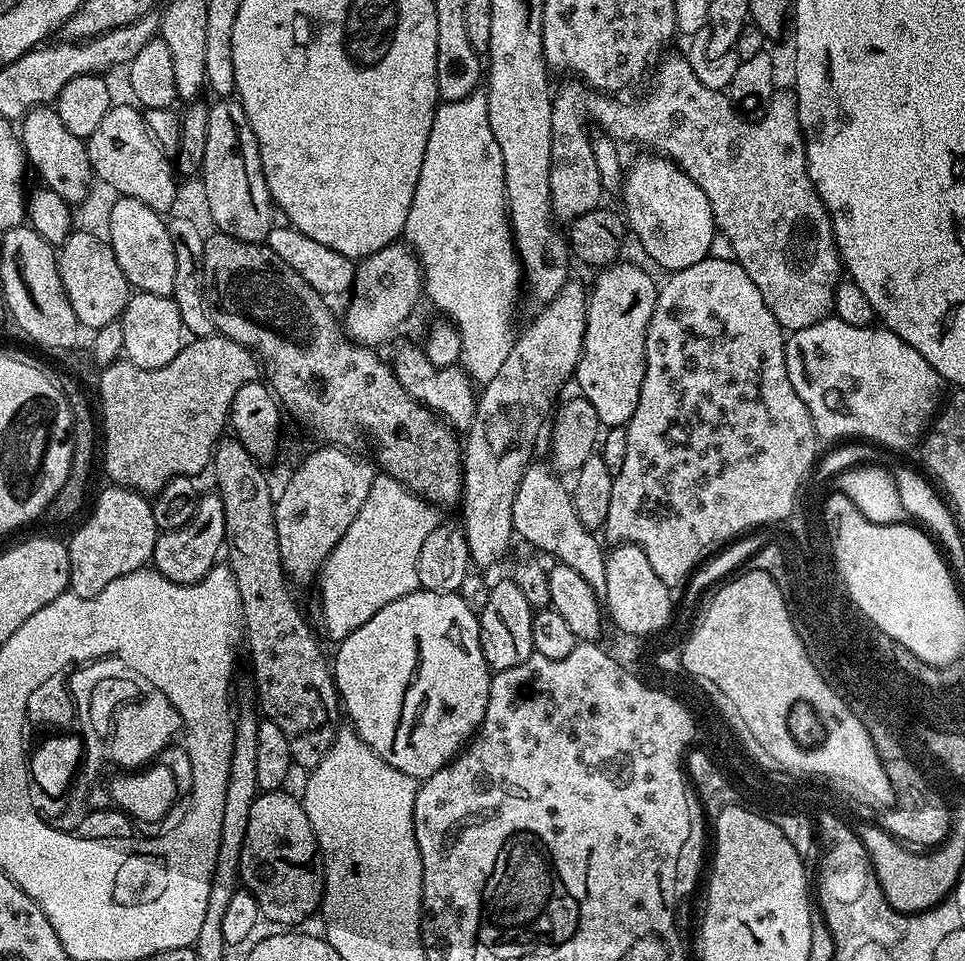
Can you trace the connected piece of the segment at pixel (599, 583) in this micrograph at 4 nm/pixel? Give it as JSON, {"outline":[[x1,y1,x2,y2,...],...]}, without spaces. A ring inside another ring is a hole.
{"outline":[[533,462,522,474,522,482,514,494,513,533,519,539,521,536,526,543,533,544,538,551,549,552,553,561,570,566,570,570,582,574,596,595,602,598,606,594,605,549,600,549,599,542,592,537,595,536,593,529,582,526,578,513,574,511,571,491,555,476,557,473,545,464]]}

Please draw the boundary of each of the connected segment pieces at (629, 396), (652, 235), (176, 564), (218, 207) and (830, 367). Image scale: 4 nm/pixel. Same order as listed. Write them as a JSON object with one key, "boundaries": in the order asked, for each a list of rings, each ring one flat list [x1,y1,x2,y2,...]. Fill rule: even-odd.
{"boundaries":[[[617,262,614,264,609,264,608,267,599,269,595,273,596,281,593,282,592,288,590,284,590,291,587,293,586,296,586,307,584,309,584,345,582,346,582,354,580,355,580,361,578,362,578,366,576,367,576,371,574,373,574,384,577,384,578,387,580,387,579,395,583,397,583,399,586,399,590,402,590,406,594,406,594,414,598,414,598,418,600,419,601,425,605,429,610,428,623,428,627,426,627,424,630,422,630,418,634,414,634,409,638,406,638,398,642,395,642,378,644,377,644,371,646,370,646,330,650,326,650,318,654,314,654,306,656,305,656,294,658,291,658,284,657,281,652,281,652,276,650,273,647,272,644,268,639,268,636,264,624,264,625,262]],[[644,155,648,156,630,164,622,189,622,212,631,235,633,232,640,239,645,254,658,267,668,268,669,273,708,259,710,242,717,236,718,229,706,194,702,194,699,186,667,156]],[[204,494,195,501,195,505,196,513,190,522,180,528,161,531,156,537,150,564,155,571,170,578,170,582,198,582,217,563,216,551,220,547,221,551,226,544,226,514,222,510,222,498,218,494]],[[220,98,208,109,208,129,206,130,206,154,204,155,204,200,208,203,208,212,212,215,215,227,219,231,230,234,239,240,251,244,267,241,272,232,272,212,274,205,272,195,266,186,266,178,262,174,262,162,258,154,258,142,254,138,254,130,250,130,250,122,244,113,244,107,236,98]],[[835,318,820,320,814,326,806,326,802,330,791,333,784,341,784,353,786,354,786,374,790,374,790,386,794,386,794,394,798,394,798,398,802,398,802,402,806,402,806,410,810,410,810,418,814,422,817,437,821,441,840,442,845,438,855,438,857,441,871,442,876,446,885,444,888,448,908,448,916,439,917,443,927,433,946,396,946,391,944,392,946,381,940,377,938,370,934,370,934,366,930,366,930,362,926,362,926,358,922,358,922,354,918,354,918,350,914,350,914,346,902,342,902,338,898,338,898,334,889,332,883,326,863,328,862,326,850,326]]]}

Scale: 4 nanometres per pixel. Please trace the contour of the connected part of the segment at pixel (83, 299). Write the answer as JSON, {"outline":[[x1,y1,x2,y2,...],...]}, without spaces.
{"outline":[[74,230,68,235,66,242,59,245,56,261,66,298,70,298,70,306,81,329,95,330,119,321,128,305,130,285,107,240]]}

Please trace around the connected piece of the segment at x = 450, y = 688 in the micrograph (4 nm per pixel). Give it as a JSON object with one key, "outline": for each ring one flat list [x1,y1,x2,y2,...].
{"outline":[[417,590,412,593,406,594,404,597,398,598,396,601,389,602,388,605,383,606,369,621,365,622,364,625,358,626,356,630,345,637,343,640,339,641,338,649,336,652,336,660,334,656,334,683,336,685,336,695,340,697,340,702,343,711,346,713,352,721,350,721,351,727,357,732,362,739,369,744,369,746,374,750,374,754,378,754,386,762,390,762,390,766,394,766,394,770,402,770,402,774,410,774,415,776,417,781,424,781,427,776,433,776,438,770,442,770,451,760,455,760,457,756,460,755,462,749,471,741,472,737,475,736,476,732,480,728,480,723,484,721,484,715,486,714,486,706,488,705,488,699,490,698,490,682,493,678,493,673,488,667,486,658,482,654,482,646,480,645,480,621,478,619,477,613,474,608,471,608,466,601,461,597,462,595,455,592,450,593,434,593,423,590]]}

